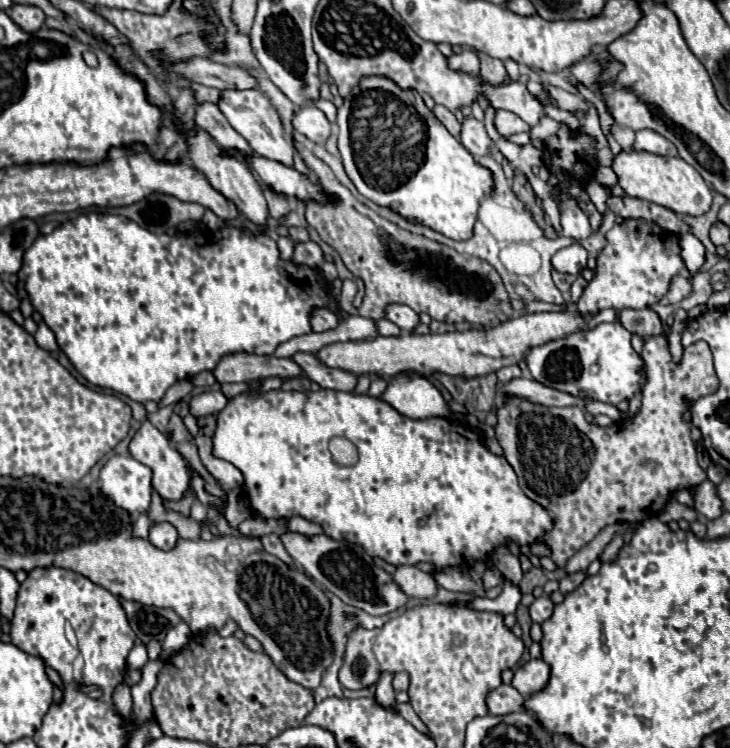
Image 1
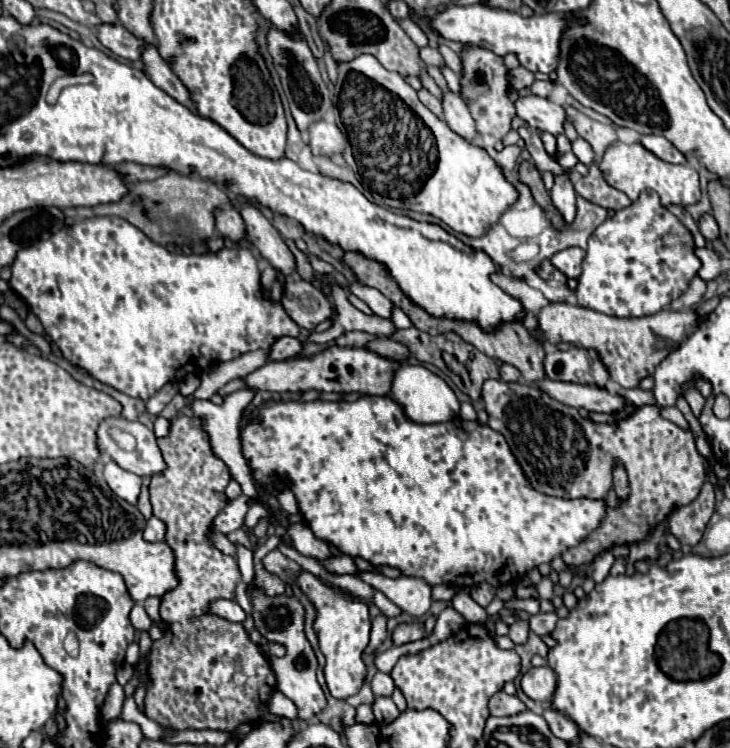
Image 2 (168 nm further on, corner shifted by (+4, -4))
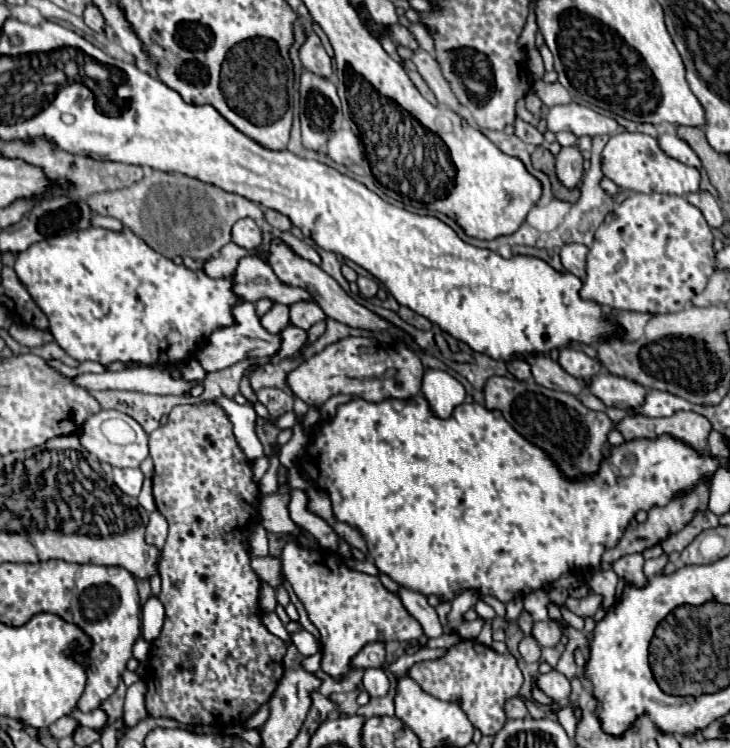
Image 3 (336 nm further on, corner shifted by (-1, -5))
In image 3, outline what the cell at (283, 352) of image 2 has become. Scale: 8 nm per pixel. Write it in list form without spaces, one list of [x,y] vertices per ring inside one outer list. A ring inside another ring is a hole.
[[[239,302],[233,306],[231,310],[233,314],[233,324],[225,326],[225,328],[217,328],[213,334],[209,334],[209,338],[201,344],[197,360],[203,364],[203,368],[207,372],[213,370],[221,370],[227,368],[239,360],[253,360],[253,358],[269,358],[279,350],[281,338],[269,334],[261,324],[259,318],[255,314],[255,304],[253,302]]]

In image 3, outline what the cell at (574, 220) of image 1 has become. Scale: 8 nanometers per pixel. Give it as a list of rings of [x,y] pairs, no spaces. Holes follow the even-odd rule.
[[[563,146],[557,154],[557,176],[559,180],[573,188],[583,176],[583,154],[579,146]]]

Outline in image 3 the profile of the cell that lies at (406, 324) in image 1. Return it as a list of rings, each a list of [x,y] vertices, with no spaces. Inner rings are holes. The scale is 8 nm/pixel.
[[[359,276],[359,278],[357,278],[357,286],[359,286],[361,296],[365,296],[365,298],[373,298],[373,296],[377,294],[377,282],[371,280],[371,278]]]

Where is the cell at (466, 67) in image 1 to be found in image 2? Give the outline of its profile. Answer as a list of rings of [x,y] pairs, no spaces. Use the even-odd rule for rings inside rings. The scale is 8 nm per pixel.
[[[424,47],[424,49],[420,49],[420,57],[422,57],[422,61],[424,61],[426,65],[434,65],[434,67],[438,67],[438,69],[446,67],[446,63],[444,63],[444,57],[438,53],[438,49]]]

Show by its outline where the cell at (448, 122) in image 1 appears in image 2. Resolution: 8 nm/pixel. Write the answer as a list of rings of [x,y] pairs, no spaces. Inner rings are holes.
[[[420,89],[418,91],[418,97],[420,97],[420,101],[438,117],[438,119],[444,119],[444,113],[442,113],[442,103],[434,97],[434,95],[430,95],[426,89]]]

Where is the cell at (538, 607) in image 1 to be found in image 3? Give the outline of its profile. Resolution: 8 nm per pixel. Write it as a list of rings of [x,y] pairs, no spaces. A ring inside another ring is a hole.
[[[535,622],[533,624],[533,638],[539,646],[555,646],[561,640],[563,632],[555,622]]]

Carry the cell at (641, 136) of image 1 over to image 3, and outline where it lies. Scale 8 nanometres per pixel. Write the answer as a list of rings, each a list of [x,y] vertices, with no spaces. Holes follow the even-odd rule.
[[[663,134],[657,138],[659,140],[659,146],[663,148],[663,152],[687,166],[695,166],[697,170],[701,170],[701,160],[697,158],[697,154],[693,152],[693,148],[681,140],[677,134]]]

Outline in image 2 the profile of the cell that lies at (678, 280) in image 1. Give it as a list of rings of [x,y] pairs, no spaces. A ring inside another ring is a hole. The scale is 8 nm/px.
[[[694,277],[688,285],[688,289],[676,299],[670,303],[670,309],[674,311],[684,311],[684,309],[690,309],[692,305],[700,303],[702,301],[702,295],[706,291],[706,281],[702,281],[700,277]]]

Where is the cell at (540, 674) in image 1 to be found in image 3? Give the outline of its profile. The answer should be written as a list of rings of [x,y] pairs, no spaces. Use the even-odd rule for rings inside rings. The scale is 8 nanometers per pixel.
[[[551,670],[547,674],[539,674],[537,678],[537,686],[555,702],[561,702],[561,700],[567,700],[569,694],[571,694],[571,684],[569,680],[557,672],[557,670]]]

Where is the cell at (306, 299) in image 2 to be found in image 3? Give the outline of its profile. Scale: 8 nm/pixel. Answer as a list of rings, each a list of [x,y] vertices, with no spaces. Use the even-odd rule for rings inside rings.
[[[255,254],[241,258],[235,276],[231,292],[239,300],[257,302],[259,298],[271,298],[279,304],[293,304],[299,300],[309,300],[309,292],[301,287],[285,286],[273,272],[273,268],[257,258]]]

